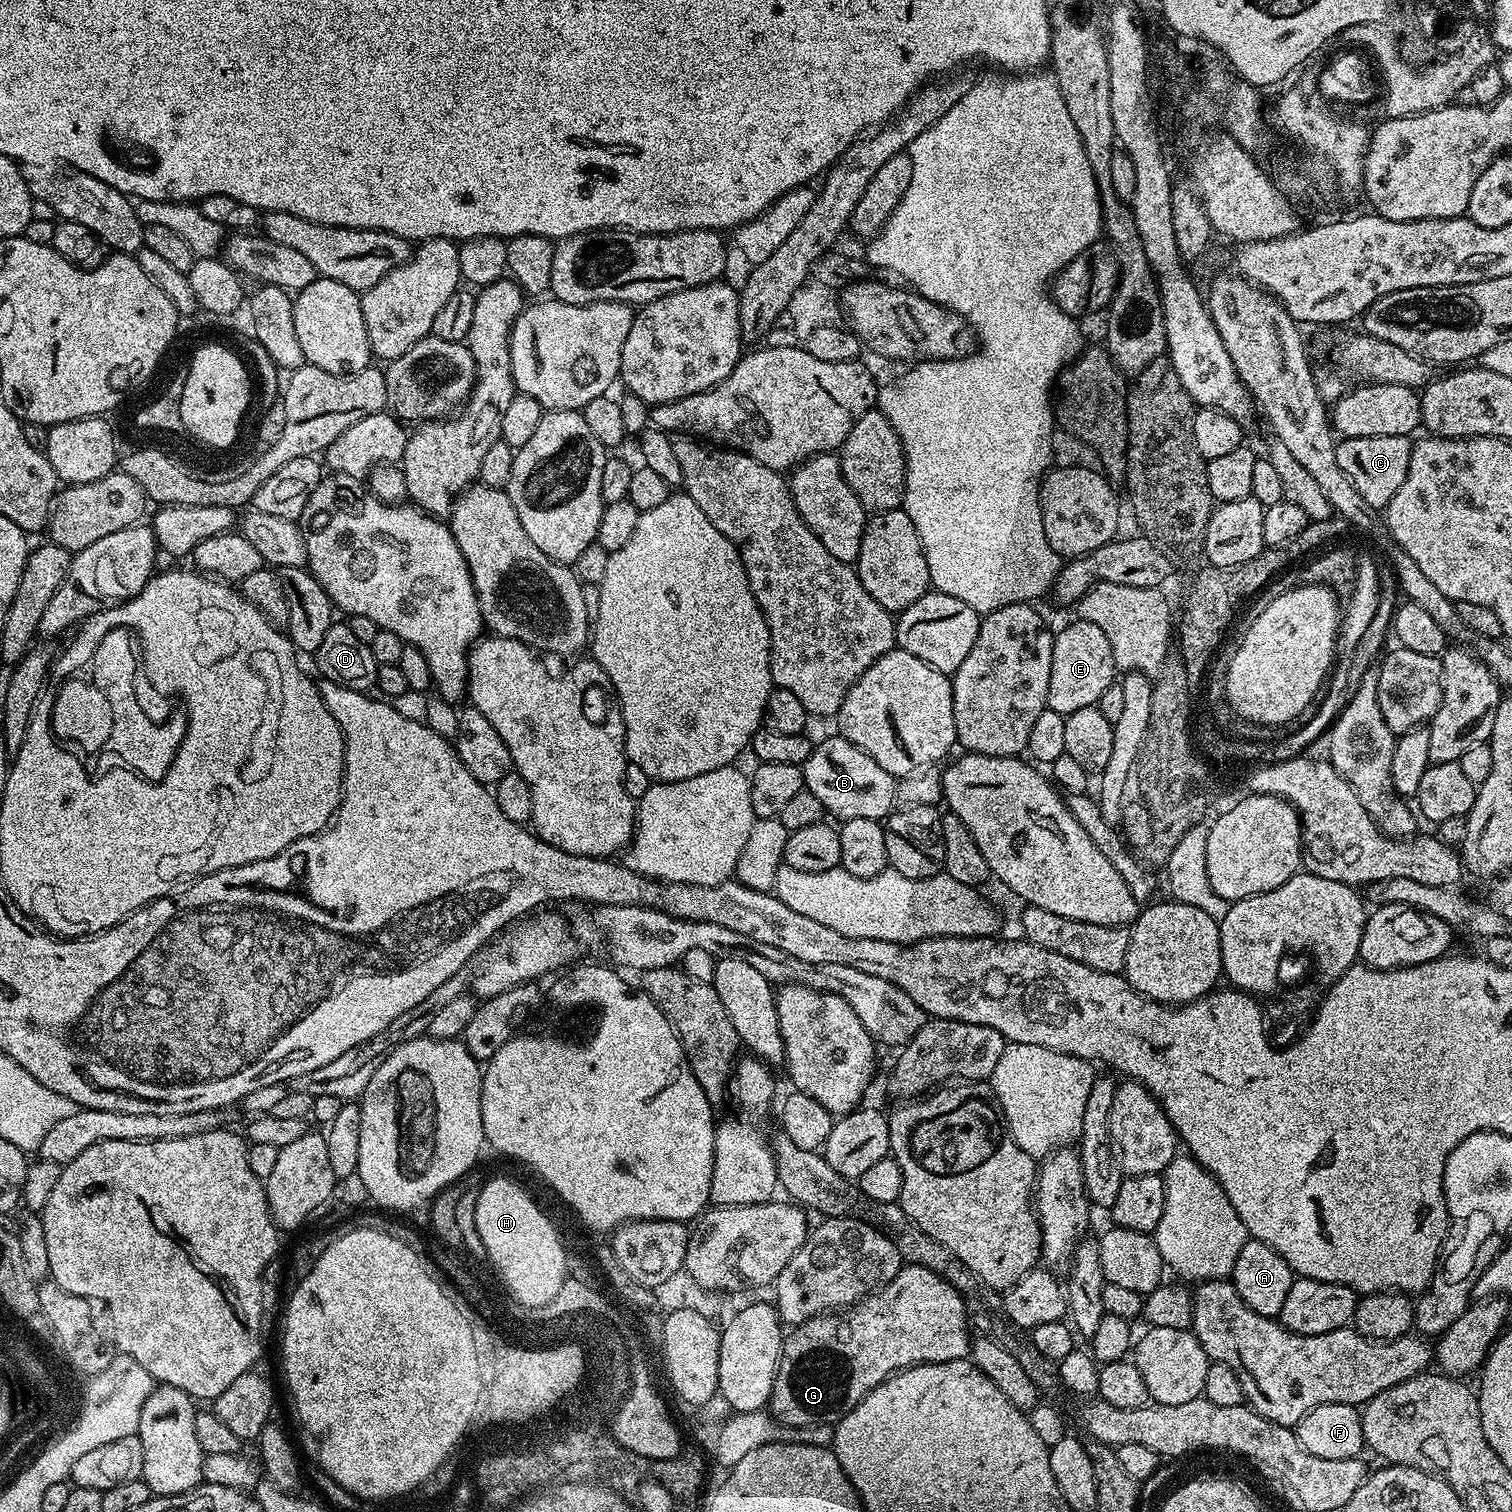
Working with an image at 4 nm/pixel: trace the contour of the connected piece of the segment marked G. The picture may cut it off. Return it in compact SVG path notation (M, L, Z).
M905 1263L893 1280L859 1304L810 1318L785 1335L770 1411L790 1426L834 1426L894 1373L915 1364L965 1359L973 1341L968 1332L968 1311L958 1290L921 1264Z

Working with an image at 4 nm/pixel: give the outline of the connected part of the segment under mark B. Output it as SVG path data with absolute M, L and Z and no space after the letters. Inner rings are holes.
M833 734L829 740L824 740L821 744L817 743L813 747L810 758L804 765L804 787L818 802L822 802L825 813L829 817L837 816L837 821L843 822L850 818L870 818L871 820L883 821L885 817L893 811L896 804L896 781L897 777L892 776L870 754L866 754L858 746L854 746L845 736Z

